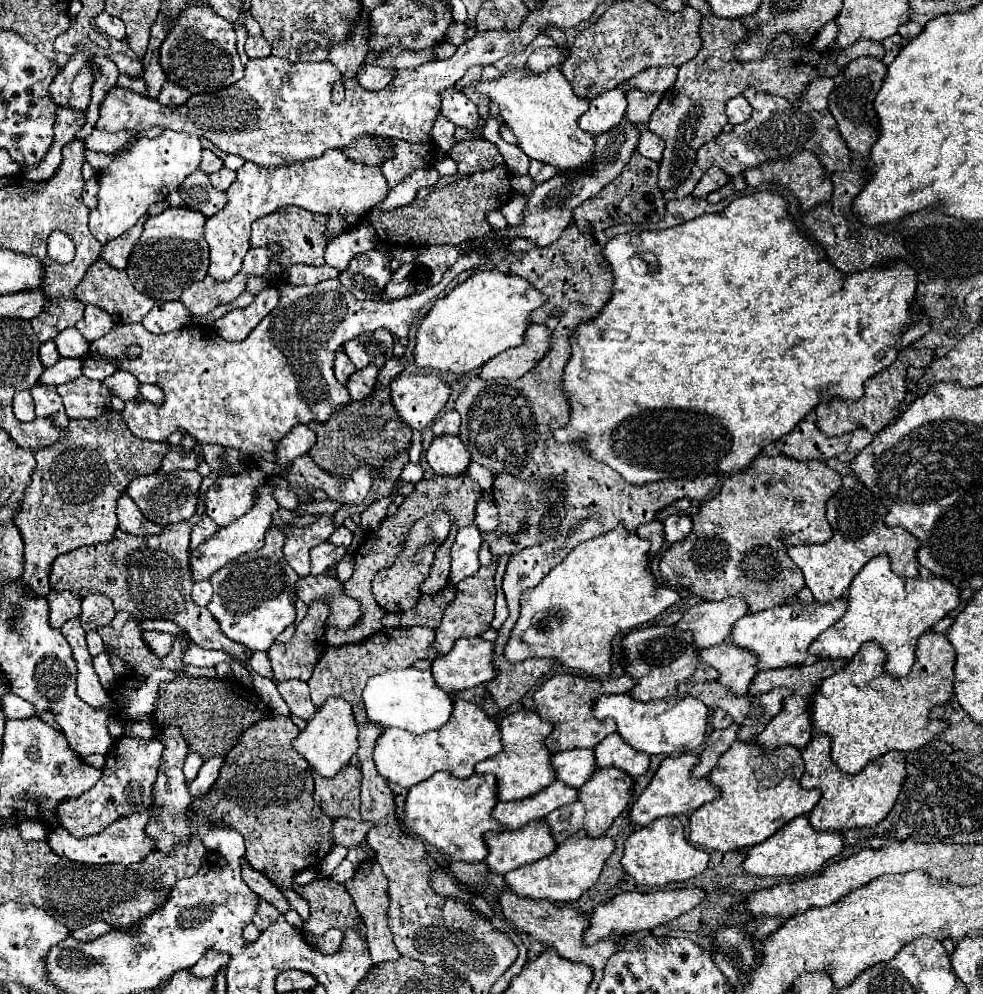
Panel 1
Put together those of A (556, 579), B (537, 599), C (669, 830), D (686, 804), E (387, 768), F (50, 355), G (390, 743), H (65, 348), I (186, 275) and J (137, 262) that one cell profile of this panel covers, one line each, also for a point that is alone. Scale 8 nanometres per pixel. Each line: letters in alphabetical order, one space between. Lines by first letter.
A B
C
D
E G
F
H
I J

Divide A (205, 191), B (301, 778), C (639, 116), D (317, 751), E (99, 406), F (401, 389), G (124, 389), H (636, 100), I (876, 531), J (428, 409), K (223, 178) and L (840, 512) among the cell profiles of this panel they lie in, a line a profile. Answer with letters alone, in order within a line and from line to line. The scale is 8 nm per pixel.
A
B
C H
D
E
F J
G
I L
K

